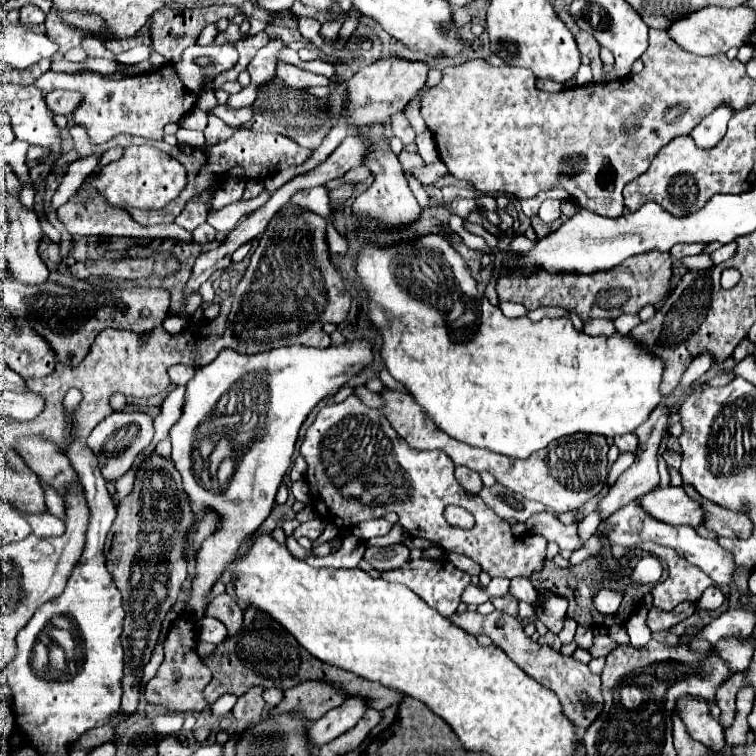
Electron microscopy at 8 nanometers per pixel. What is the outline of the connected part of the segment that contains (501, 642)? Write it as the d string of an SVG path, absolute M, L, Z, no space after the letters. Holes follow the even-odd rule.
M467 611L463 615L453 613L449 619L455 625L459 625L461 629L465 629L467 633L471 633L471 635L487 633L493 639L493 643L497 647L501 647L507 653L507 657L515 665L519 665L529 677L539 681L543 687L549 687L551 691L555 691L555 695L563 703L563 713L567 715L567 719L571 719L573 725L587 729L591 725L591 721L595 721L595 717L599 717L599 713L603 709L601 677L591 673L589 667L583 665L581 661L577 661L573 657L565 657L559 651L555 651L553 647L549 647L549 645L539 645L539 643L531 641L523 633L523 627L521 627L521 623L515 617L511 617L511 615L503 613L503 611L493 611L487 617ZM485 625L487 625L487 631L485 631Z

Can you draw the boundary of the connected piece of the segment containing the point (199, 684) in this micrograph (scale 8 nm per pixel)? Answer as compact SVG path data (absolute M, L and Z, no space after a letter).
M177 619L165 639L165 661L161 663L157 675L145 685L145 697L149 703L159 705L173 713L193 713L199 715L207 703L203 699L203 689L211 681L211 671L197 657L197 627L191 619Z

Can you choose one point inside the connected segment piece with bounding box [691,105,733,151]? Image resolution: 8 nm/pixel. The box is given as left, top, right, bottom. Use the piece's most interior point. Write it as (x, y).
(712, 129)

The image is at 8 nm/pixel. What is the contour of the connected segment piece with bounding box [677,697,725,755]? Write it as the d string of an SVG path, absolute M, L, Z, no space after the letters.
M683 697L677 701L677 709L679 709L679 717L683 719L689 735L695 741L703 743L713 755L723 753L725 733L723 733L723 727L711 717L707 701Z

